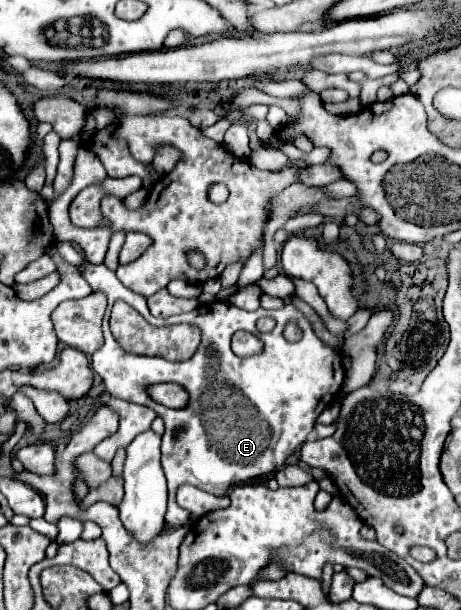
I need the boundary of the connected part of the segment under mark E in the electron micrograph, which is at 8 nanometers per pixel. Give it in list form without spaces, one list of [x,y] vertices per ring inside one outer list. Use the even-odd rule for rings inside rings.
[[[67,242],[59,244],[59,254],[69,264],[83,268],[81,276],[89,282],[89,286],[107,294],[109,298],[109,306],[103,318],[105,344],[91,358],[91,368],[101,376],[105,390],[115,398],[149,406],[157,412],[161,410],[157,416],[165,422],[161,468],[169,486],[169,506],[165,514],[165,522],[169,526],[191,526],[195,522],[195,516],[175,502],[175,492],[179,484],[192,484],[213,496],[225,496],[229,488],[239,482],[249,482],[253,478],[271,474],[273,470],[281,468],[285,460],[297,450],[297,446],[307,440],[315,426],[315,418],[335,400],[337,392],[341,390],[345,378],[341,354],[333,348],[327,348],[315,336],[311,324],[293,304],[287,304],[281,310],[259,308],[255,312],[247,312],[233,306],[231,302],[211,302],[193,312],[171,316],[167,320],[155,318],[147,308],[147,300],[141,294],[135,294],[133,290],[123,286],[117,280],[115,272],[111,272],[105,264],[87,262],[85,256]],[[117,300],[133,306],[153,326],[180,323],[197,326],[201,330],[201,344],[195,356],[185,362],[169,362],[161,358],[133,356],[121,352],[119,344],[109,332],[109,314],[111,306]],[[261,316],[273,316],[277,320],[273,332],[257,332],[255,322]],[[287,322],[297,322],[297,326],[303,330],[303,338],[299,342],[287,342],[283,338],[283,328],[287,326]],[[237,330],[249,330],[265,342],[261,362],[259,356],[239,358],[231,352],[231,336]],[[327,354],[331,354],[331,362],[327,362]],[[157,382],[175,382],[183,386],[189,392],[189,404],[181,410],[173,410],[153,402],[147,394],[147,386]]]

